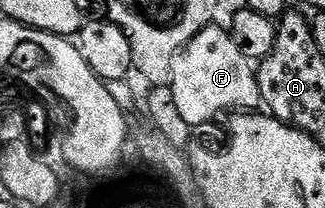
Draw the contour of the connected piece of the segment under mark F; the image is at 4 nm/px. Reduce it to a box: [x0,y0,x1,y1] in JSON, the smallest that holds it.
[167,23,262,128]

